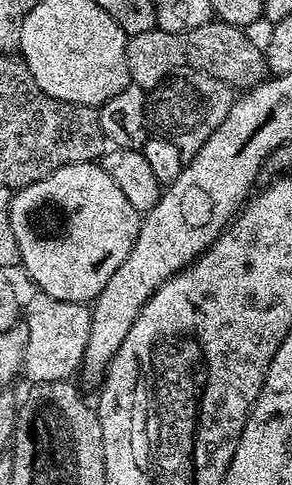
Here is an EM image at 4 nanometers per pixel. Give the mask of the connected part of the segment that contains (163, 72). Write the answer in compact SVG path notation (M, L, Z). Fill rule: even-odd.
M211 21L200 25L200 29L188 29L184 33L168 33L155 29L148 33L131 35L126 41L130 82L143 87L149 93L165 83L179 69L189 69L194 73L216 77L235 89L254 87L267 78L268 68L263 48L259 44L257 47L246 35L249 34L243 28L221 21Z

